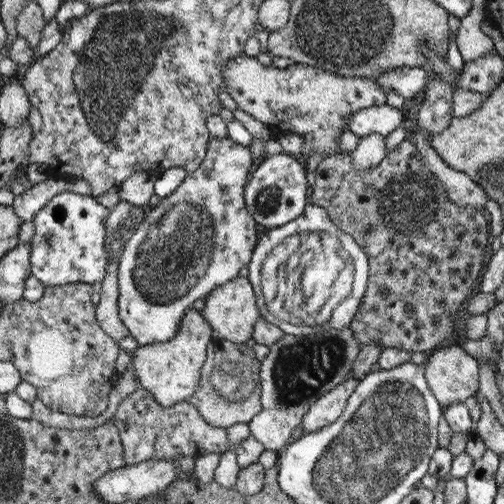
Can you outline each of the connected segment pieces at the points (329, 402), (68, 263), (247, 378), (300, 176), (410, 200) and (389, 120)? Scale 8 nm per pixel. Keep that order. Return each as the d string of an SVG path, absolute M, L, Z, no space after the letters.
M347 378L345 384L337 384L337 388L333 388L333 392L327 392L325 396L321 396L321 400L317 400L317 404L313 404L313 408L309 408L309 412L305 414L303 420L303 432L315 432L321 428L327 428L331 422L335 422L343 408L347 406L349 396L355 392L355 388L361 384L361 380L357 378Z
M65 188L59 194L55 194L33 218L35 234L31 238L31 276L35 276L45 288L69 284L101 284L109 274L109 266L119 262L119 252L115 252L111 244L119 242L121 246L125 246L125 234L129 230L135 230L135 218L131 214L109 230L109 216L111 208L101 206L91 194L81 194Z
M215 338L207 348L207 358L203 366L199 368L199 384L197 392L187 400L189 406L193 406L203 422L211 428L231 428L235 424L249 424L253 416L261 412L261 360L257 360L257 352L249 348L249 344L235 344L223 338Z
M275 154L267 156L253 172L249 184L245 186L243 200L247 206L247 212L251 218L261 224L265 230L275 230L285 226L287 222L299 218L305 212L305 188L307 188L307 174L309 170L305 164L297 160L297 156L287 156L287 154Z
M403 140L391 150L375 168L357 172L349 154L323 158L313 174L313 196L311 202L327 210L331 222L349 234L357 246L365 252L369 262L367 290L361 298L361 306L351 318L351 330L357 342L369 344L381 340L383 348L399 348L407 352L427 352L441 340L451 336L455 328L463 326L463 306L475 296L479 276L489 260L489 224L483 214L453 204L443 184L417 160L415 146Z
M383 104L357 112L349 122L349 130L359 138L379 134L379 138L385 140L395 128L401 128L401 122L403 122L403 108L391 108Z

